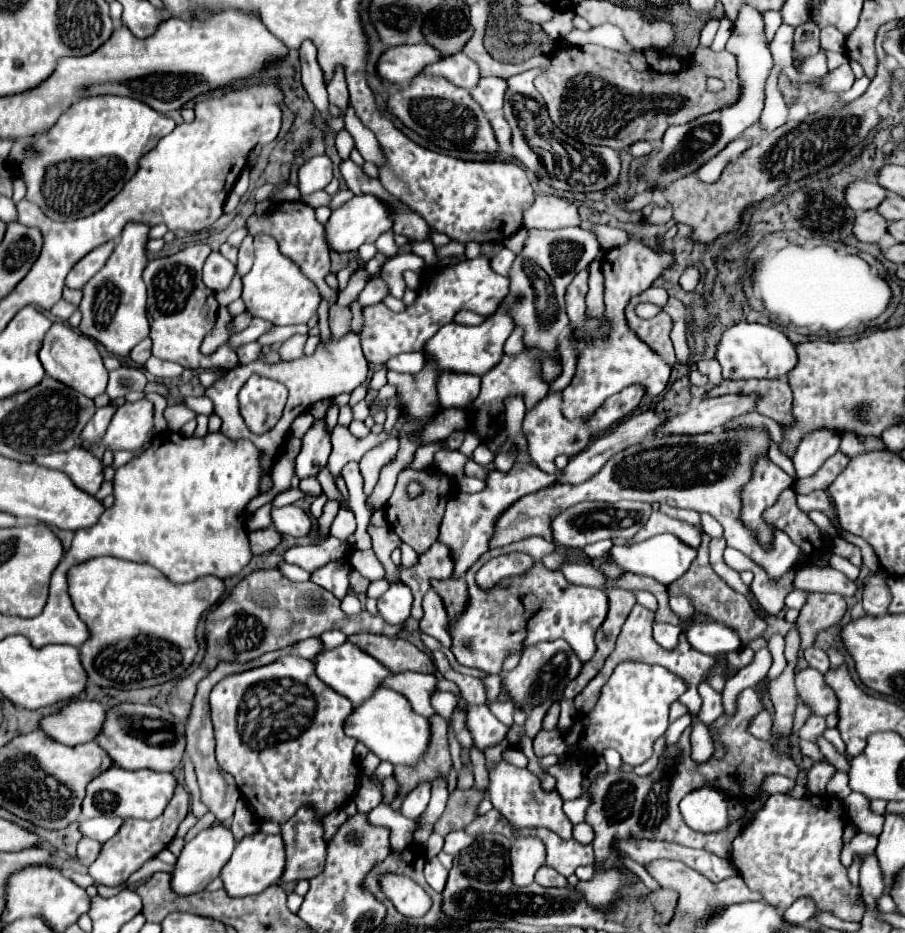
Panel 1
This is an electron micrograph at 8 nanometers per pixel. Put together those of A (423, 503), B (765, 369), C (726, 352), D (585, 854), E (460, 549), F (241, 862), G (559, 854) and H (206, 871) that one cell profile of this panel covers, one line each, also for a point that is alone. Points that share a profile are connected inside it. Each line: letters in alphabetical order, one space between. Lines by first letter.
A
B C
D G
E
F
H

